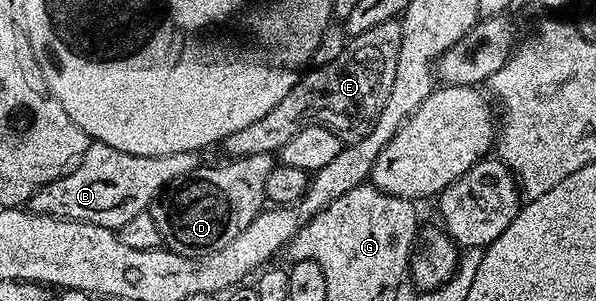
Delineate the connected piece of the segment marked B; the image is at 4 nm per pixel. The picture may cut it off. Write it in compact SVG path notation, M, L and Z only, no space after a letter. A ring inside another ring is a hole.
M91 142L90 148L66 174L45 183L34 192L28 207L36 215L50 215L53 219L71 219L117 229L136 217L136 213L147 210L171 183L198 170L198 158L200 155L196 151L133 155L112 149L112 145Z

